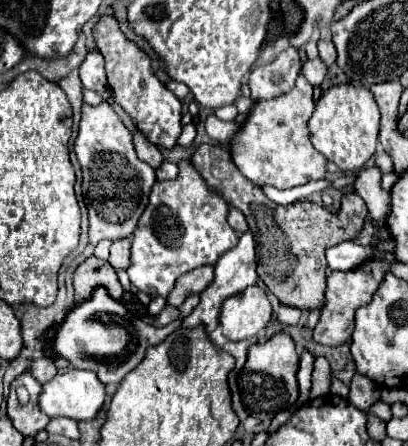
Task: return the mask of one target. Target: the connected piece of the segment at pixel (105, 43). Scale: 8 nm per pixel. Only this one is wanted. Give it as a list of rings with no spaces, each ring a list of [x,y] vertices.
[[[111,16],[101,18],[95,28],[93,36],[97,40],[97,48],[105,58],[105,70],[109,88],[115,92],[117,102],[129,112],[135,126],[159,148],[173,148],[181,134],[181,102],[173,92],[169,92],[153,74],[151,58],[143,54],[133,42],[129,42],[119,26],[117,20]]]

